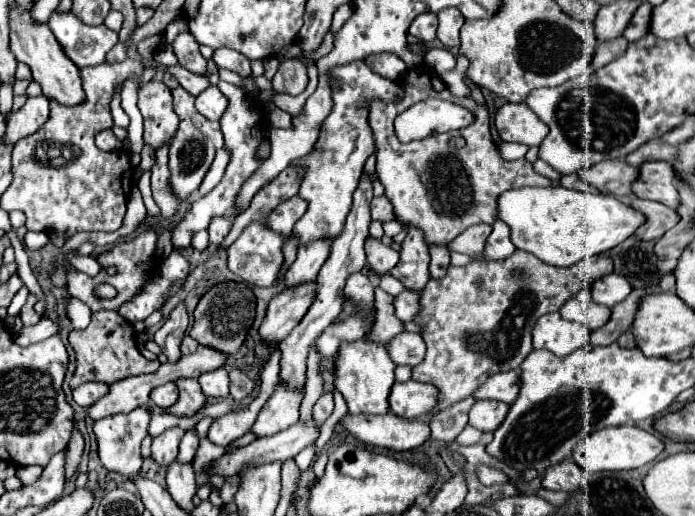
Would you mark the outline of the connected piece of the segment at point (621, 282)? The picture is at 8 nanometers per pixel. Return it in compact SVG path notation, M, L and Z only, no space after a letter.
M607 274L593 284L593 298L597 304L613 308L617 302L623 302L631 292L629 282L619 274Z

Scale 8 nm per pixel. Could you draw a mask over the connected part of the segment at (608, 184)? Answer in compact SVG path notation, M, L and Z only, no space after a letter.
M609 160L609 162L599 162L597 166L579 170L577 174L587 186L593 186L603 194L629 196L631 184L637 178L637 168L627 166L623 160Z

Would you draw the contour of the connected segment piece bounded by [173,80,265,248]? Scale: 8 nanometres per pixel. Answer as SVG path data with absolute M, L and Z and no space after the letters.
M221 80L219 82L219 90L229 100L227 110L221 116L221 130L223 130L223 138L225 138L225 150L229 150L231 160L227 164L227 170L225 170L221 182L205 198L195 200L193 202L193 208L187 212L187 216L177 226L177 230L173 234L173 246L175 248L187 248L191 244L191 234L197 232L197 230L207 228L209 226L209 220L213 216L229 216L229 218L235 218L239 214L239 208L237 208L235 202L237 202L237 194L239 194L241 186L263 164L263 160L257 158L257 150L263 144L263 130L265 130L263 112L257 112L253 106L249 106L249 100L245 102L245 92L239 86L233 86L233 84Z

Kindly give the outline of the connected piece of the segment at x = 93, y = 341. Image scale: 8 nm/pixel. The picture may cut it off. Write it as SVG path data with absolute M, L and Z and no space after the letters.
M101 310L93 314L91 324L85 330L73 330L69 334L69 344L75 352L75 372L69 382L71 388L79 386L81 382L113 384L127 376L155 372L161 366L157 360L147 360L145 356L141 356L133 326L125 322L125 318L121 318L117 312L109 312L109 310Z

